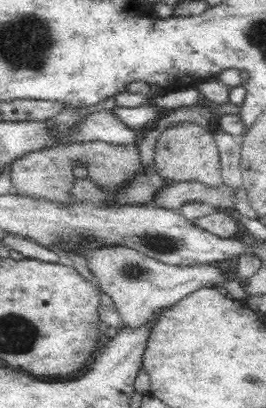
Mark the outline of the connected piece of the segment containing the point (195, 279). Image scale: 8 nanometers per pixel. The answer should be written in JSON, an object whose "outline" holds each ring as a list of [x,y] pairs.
{"outline":[[[110,247],[93,252],[86,257],[86,267],[96,280],[99,291],[114,302],[121,322],[130,328],[137,328],[158,310],[176,305],[190,294],[212,285],[227,270],[211,264],[182,268],[167,266],[124,247]]]}

